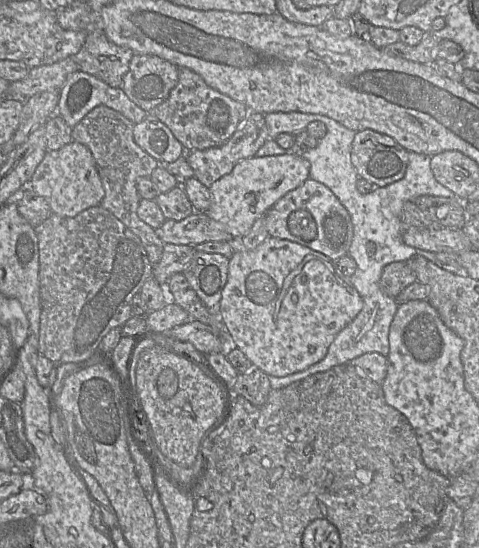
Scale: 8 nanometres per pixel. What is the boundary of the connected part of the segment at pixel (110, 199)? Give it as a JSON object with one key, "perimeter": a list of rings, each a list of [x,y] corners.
{"perimeter":[[[99,105],[85,115],[72,129],[72,139],[91,151],[95,165],[105,190],[101,206],[110,211],[142,241],[152,265],[156,265],[163,254],[165,243],[157,236],[155,229],[138,216],[141,197],[137,190],[140,177],[150,177],[160,165],[156,159],[141,149],[134,141],[134,124],[119,112]]]}

